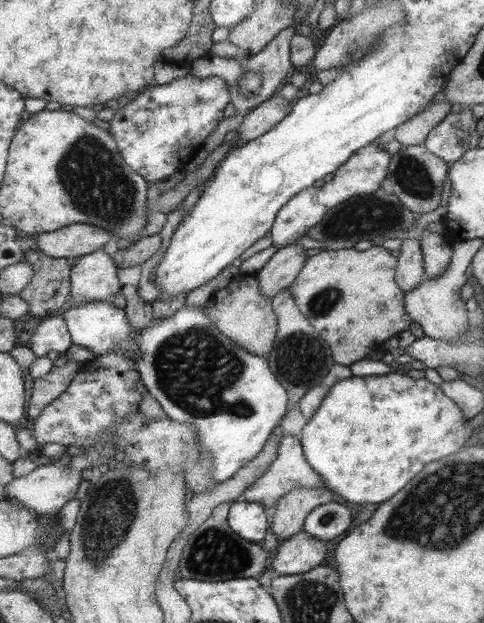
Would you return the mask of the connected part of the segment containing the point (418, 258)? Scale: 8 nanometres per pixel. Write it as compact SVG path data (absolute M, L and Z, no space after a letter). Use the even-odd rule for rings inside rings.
M419 235L404 239L398 258L396 280L402 290L409 292L424 282L425 267Z

